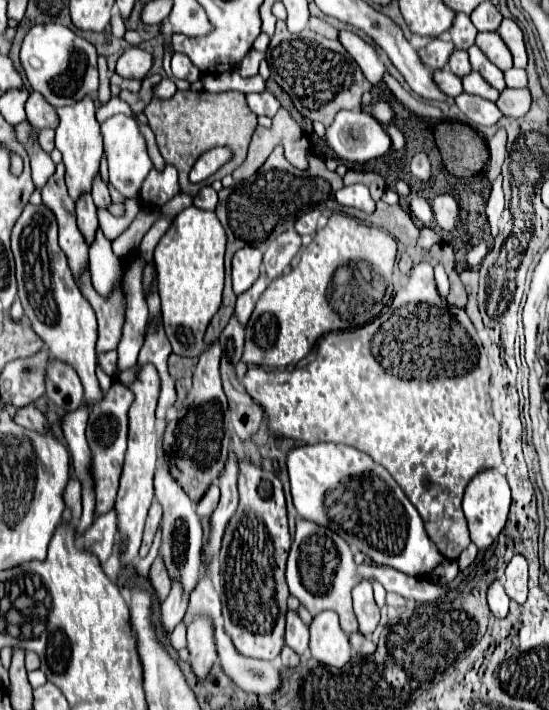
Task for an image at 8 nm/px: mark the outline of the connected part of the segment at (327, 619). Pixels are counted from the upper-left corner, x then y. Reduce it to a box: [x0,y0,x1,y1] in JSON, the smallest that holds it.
[310,611,350,667]

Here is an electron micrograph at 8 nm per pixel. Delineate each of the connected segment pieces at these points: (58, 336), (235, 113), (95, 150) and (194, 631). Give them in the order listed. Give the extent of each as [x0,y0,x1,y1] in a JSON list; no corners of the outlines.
[[12,203,104,405],[146,91,256,197],[56,95,102,201],[188,617,218,681]]

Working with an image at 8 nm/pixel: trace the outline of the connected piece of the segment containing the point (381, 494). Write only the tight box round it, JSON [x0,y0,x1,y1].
[288,443,444,577]

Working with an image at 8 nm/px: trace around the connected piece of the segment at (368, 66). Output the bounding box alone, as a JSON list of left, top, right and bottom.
[340,31,388,85]

